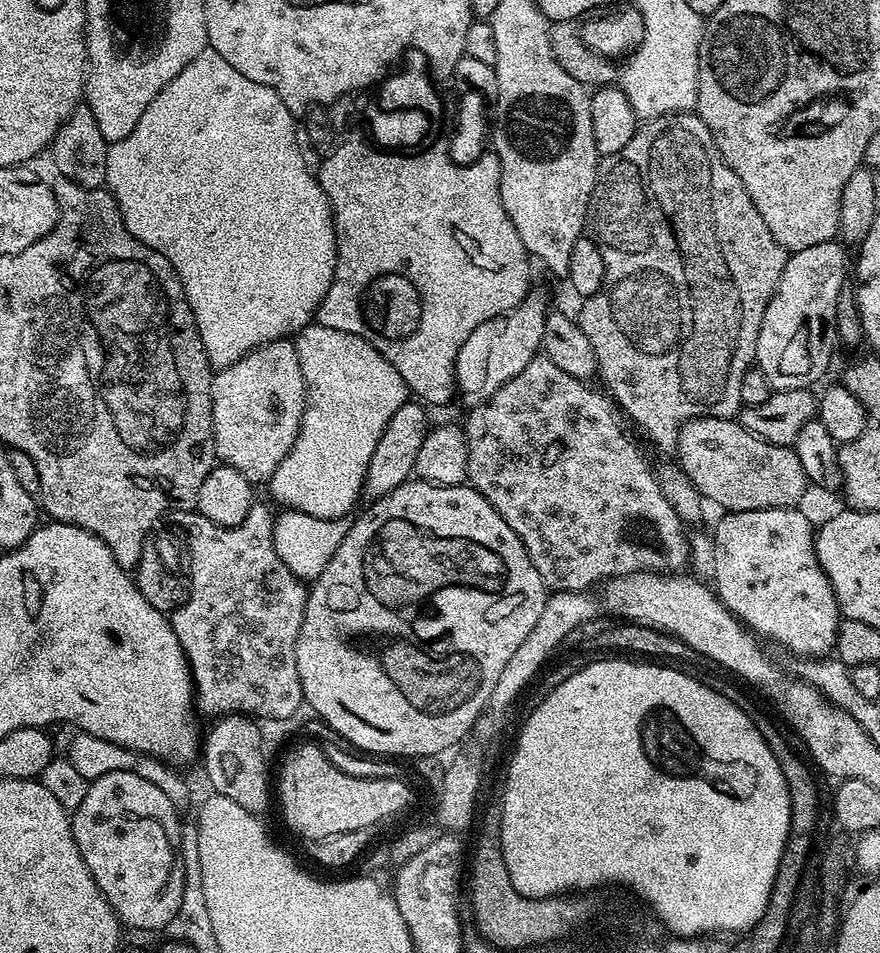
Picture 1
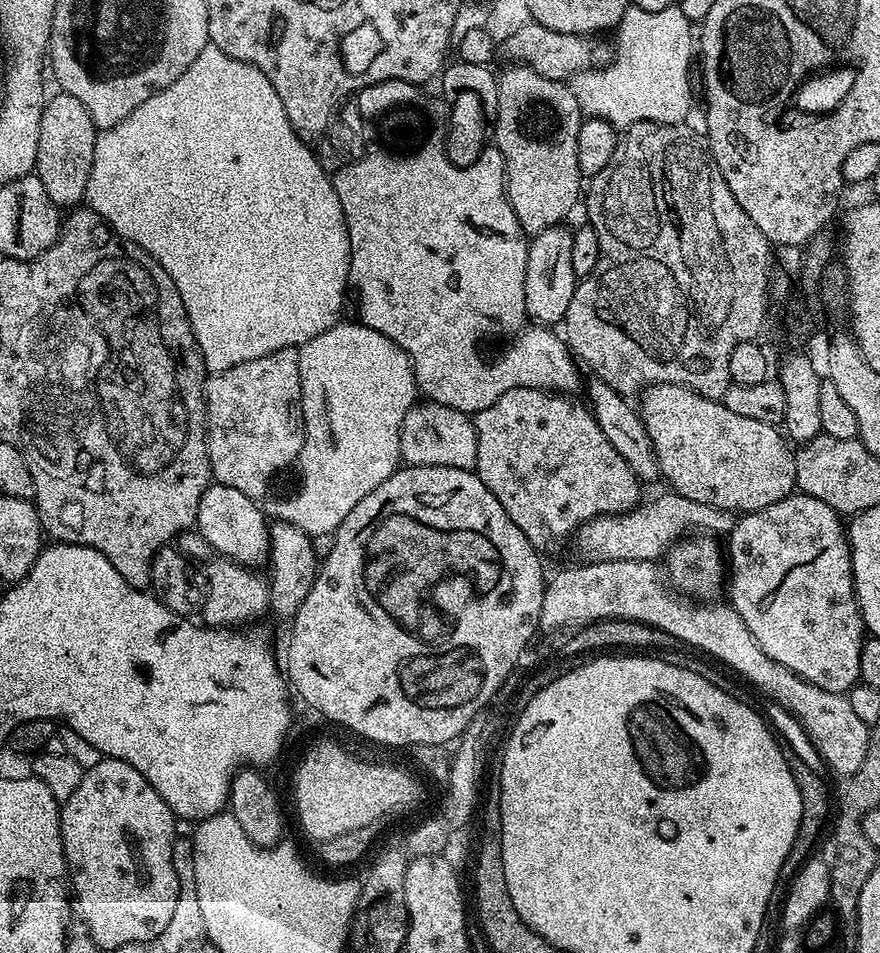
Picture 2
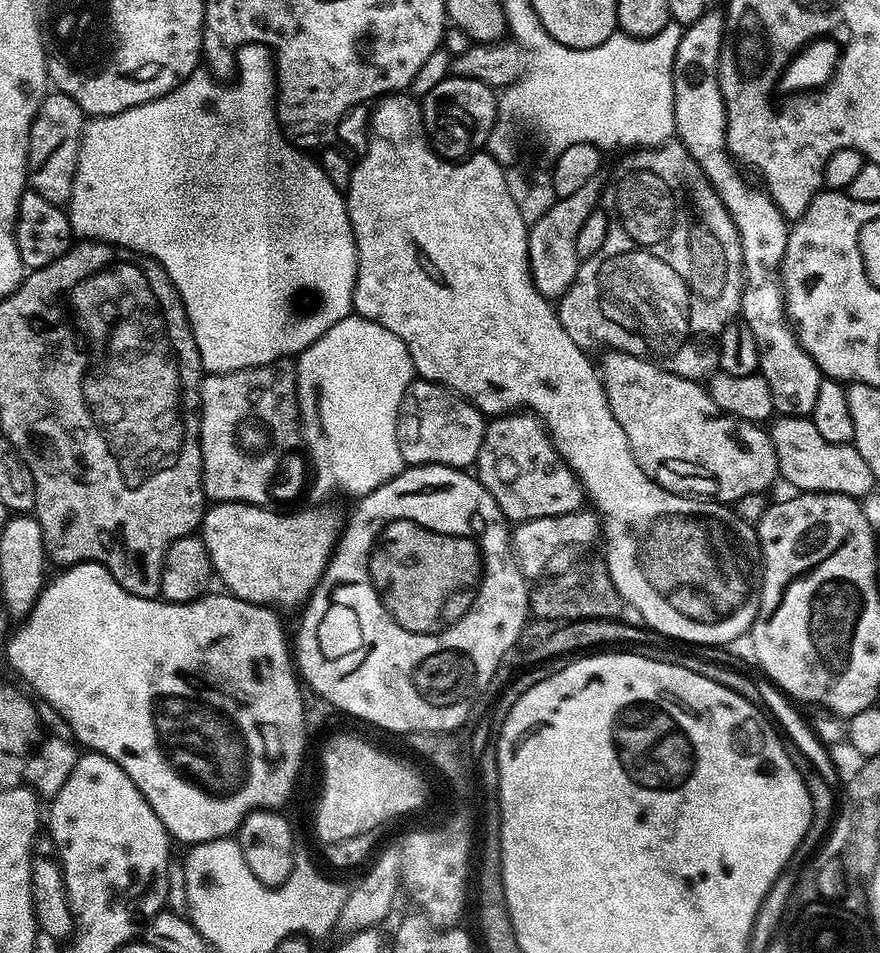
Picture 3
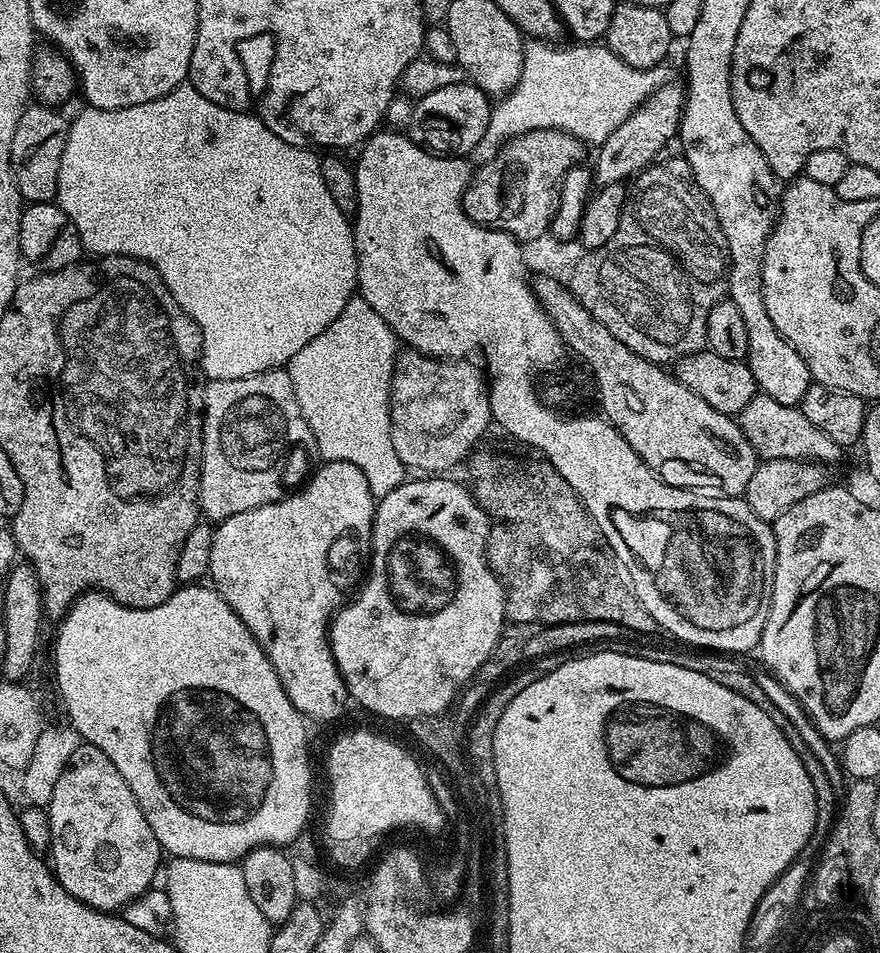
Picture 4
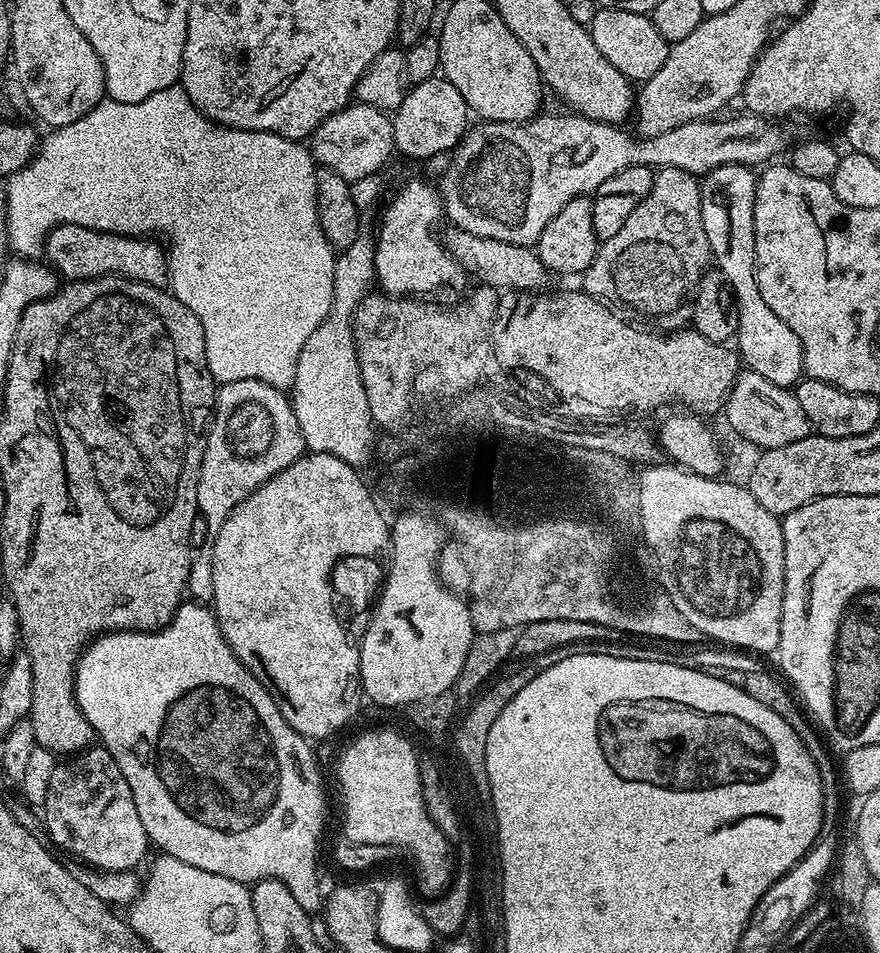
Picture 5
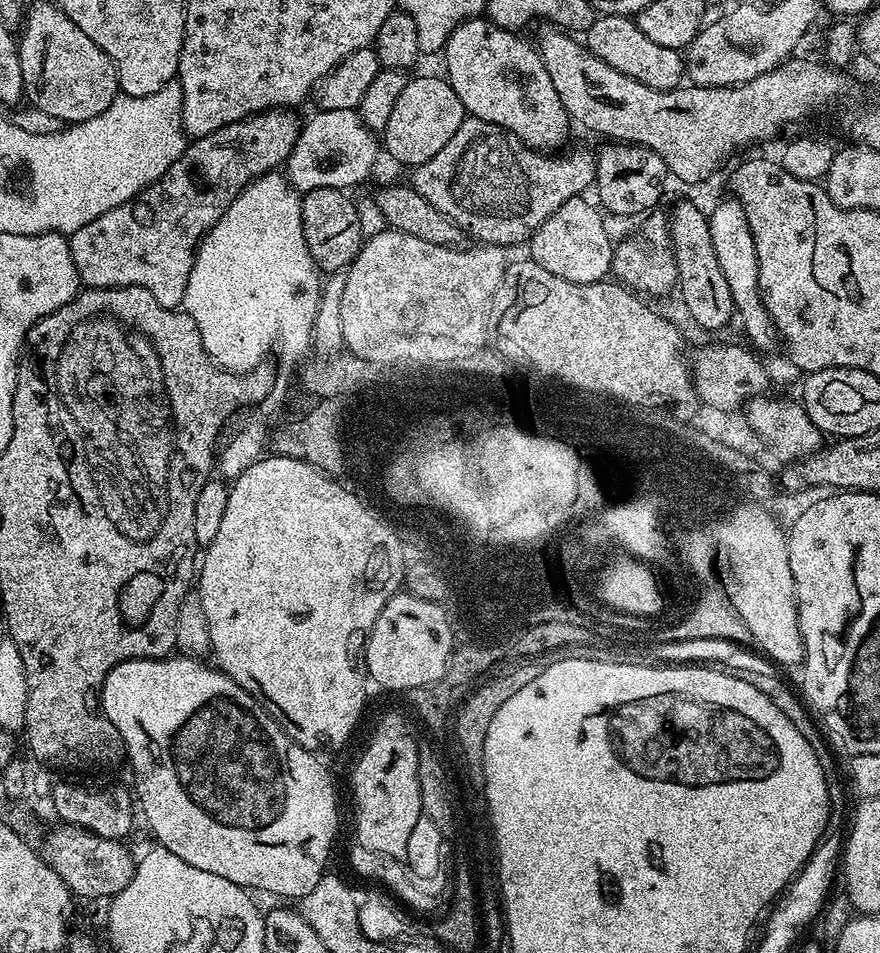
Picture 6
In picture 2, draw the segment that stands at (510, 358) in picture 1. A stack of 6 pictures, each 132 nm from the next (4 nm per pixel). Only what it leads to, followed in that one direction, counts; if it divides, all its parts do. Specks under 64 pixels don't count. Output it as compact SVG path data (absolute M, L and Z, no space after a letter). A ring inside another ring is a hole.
M557 226L537 232L531 237L526 258L524 311L531 319L532 316L536 319L533 321L537 325L559 325L570 306L570 298L574 298L578 277L574 274L574 238L572 233L571 227Z

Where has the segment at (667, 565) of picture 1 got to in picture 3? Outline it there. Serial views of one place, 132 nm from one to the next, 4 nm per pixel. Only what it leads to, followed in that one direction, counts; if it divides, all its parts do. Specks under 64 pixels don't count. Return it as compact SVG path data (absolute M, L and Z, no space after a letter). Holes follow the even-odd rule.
M513 410L485 423L474 475L490 490L509 522L544 522L547 516L559 518L581 511L580 503L586 500L580 479L558 454L544 423L539 416L524 410Z

